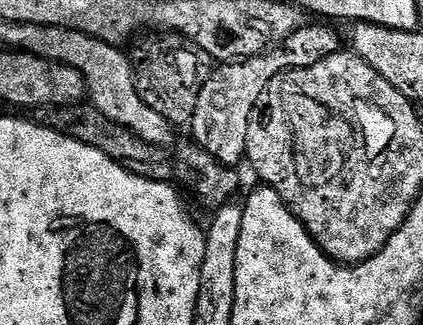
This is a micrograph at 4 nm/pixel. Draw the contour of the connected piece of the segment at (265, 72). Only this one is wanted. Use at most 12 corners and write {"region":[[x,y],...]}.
{"region":[[329,23],[215,67],[200,90],[193,143],[246,160],[248,122],[281,72],[343,51]]}

